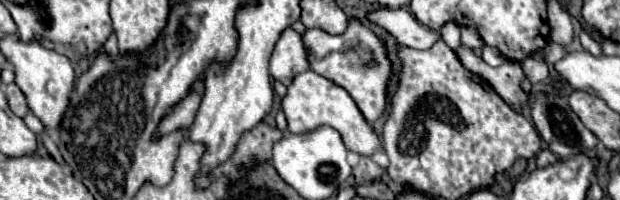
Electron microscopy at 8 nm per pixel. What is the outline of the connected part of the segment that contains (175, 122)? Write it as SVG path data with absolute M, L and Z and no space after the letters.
M204 79L196 81L192 85L192 89L188 91L188 95L180 103L176 103L176 107L172 107L172 111L168 111L168 115L164 115L164 119L160 119L160 125L158 125L156 133L154 133L154 139L160 139L162 135L172 133L176 129L188 131L190 125L194 123L196 111L200 107L202 93L204 93Z

